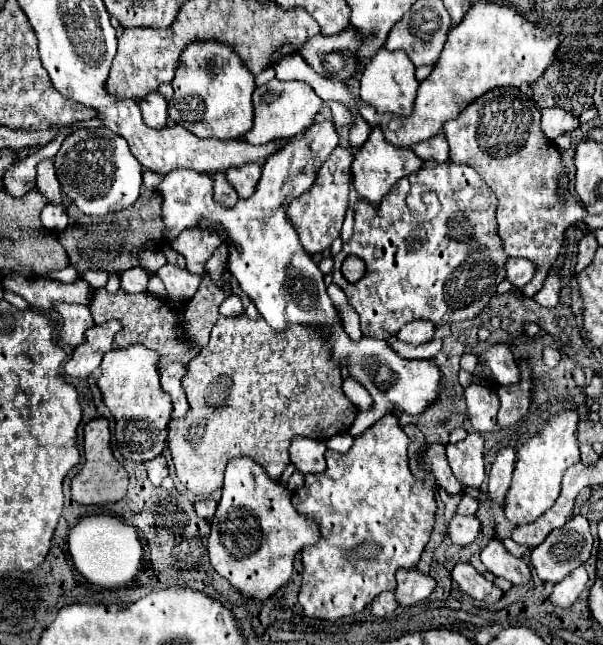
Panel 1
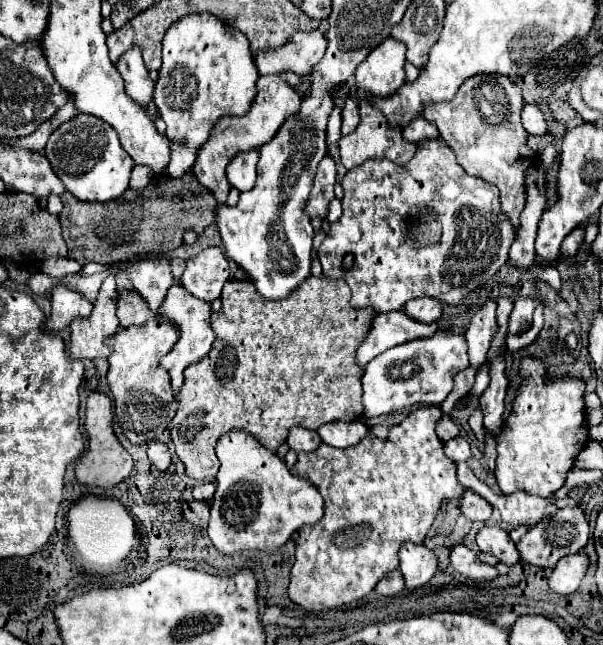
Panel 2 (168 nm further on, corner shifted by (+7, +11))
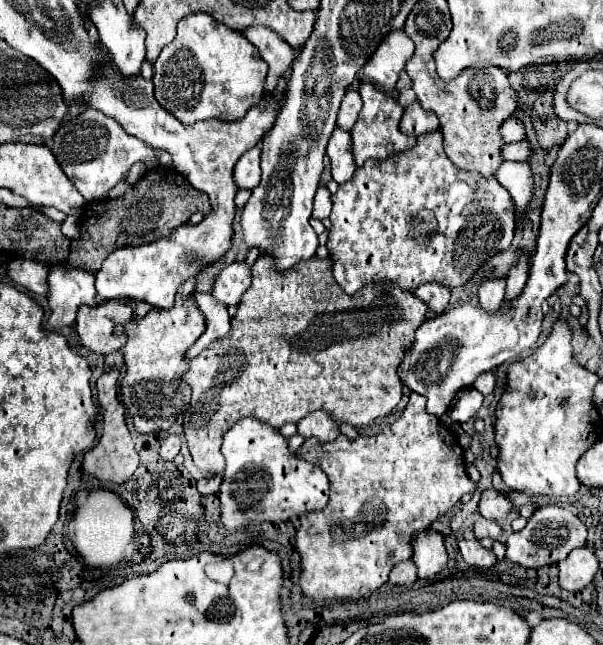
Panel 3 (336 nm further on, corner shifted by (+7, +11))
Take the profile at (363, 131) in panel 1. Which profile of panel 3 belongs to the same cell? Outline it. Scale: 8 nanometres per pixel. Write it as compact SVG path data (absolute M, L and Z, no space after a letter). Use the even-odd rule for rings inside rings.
M350 88L342 100L342 106L340 106L340 112L338 112L338 126L342 130L350 130L356 120L358 120L358 114L360 114L360 108L362 108L362 100L360 100L360 94L358 90Z

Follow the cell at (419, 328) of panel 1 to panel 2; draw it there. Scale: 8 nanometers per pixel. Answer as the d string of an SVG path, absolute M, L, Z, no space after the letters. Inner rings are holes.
M416 298L416 300L410 300L404 306L404 312L412 320L436 322L440 318L440 314L442 314L442 304L436 298Z

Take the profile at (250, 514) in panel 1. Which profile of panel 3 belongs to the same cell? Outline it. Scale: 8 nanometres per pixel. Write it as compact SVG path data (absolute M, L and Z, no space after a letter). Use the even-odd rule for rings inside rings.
M250 416L236 422L224 434L222 454L226 456L226 470L218 498L226 530L236 530L246 522L290 520L302 512L322 510L328 504L328 478L324 470L290 452L288 438L258 418Z

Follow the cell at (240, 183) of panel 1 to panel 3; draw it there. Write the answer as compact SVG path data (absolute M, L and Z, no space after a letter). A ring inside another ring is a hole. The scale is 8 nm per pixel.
M254 146L240 156L234 168L234 180L240 188L256 188L260 182L260 148Z

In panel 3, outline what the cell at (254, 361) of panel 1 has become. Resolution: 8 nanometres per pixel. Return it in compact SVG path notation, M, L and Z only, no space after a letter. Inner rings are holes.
M260 254L252 266L252 284L244 292L238 312L232 318L230 332L204 348L184 374L184 382L192 386L192 400L184 420L194 464L200 470L222 474L222 436L244 416L254 416L262 422L282 428L288 422L298 422L306 414L326 410L334 420L366 426L378 416L386 416L402 398L398 366L404 352L412 346L416 328L426 320L428 306L412 292L396 288L392 282L368 284L356 296L348 296L332 276L332 260L316 258L276 272L272 258Z

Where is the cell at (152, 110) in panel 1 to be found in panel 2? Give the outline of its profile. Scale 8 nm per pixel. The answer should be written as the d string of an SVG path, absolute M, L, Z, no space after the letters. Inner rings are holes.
M132 48L126 54L122 54L120 60L116 62L116 68L126 82L126 94L142 108L148 108L148 104L152 102L152 96L154 96L156 82L148 76L140 50Z

